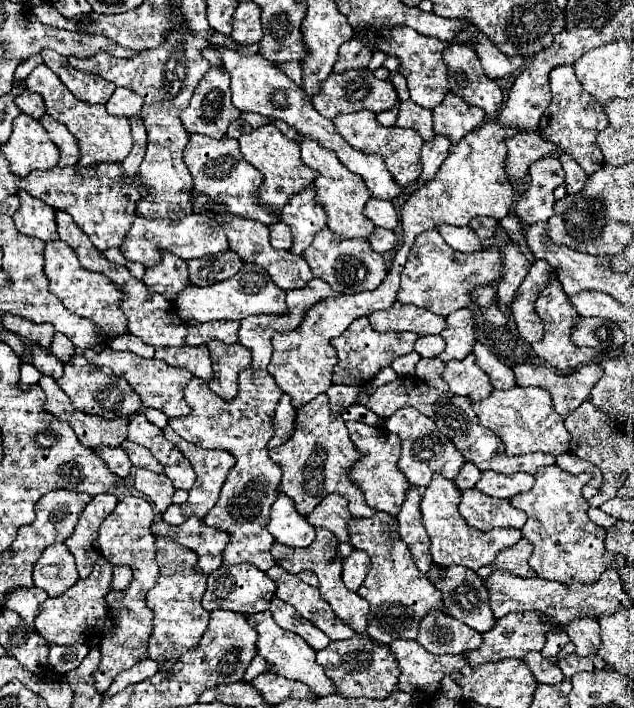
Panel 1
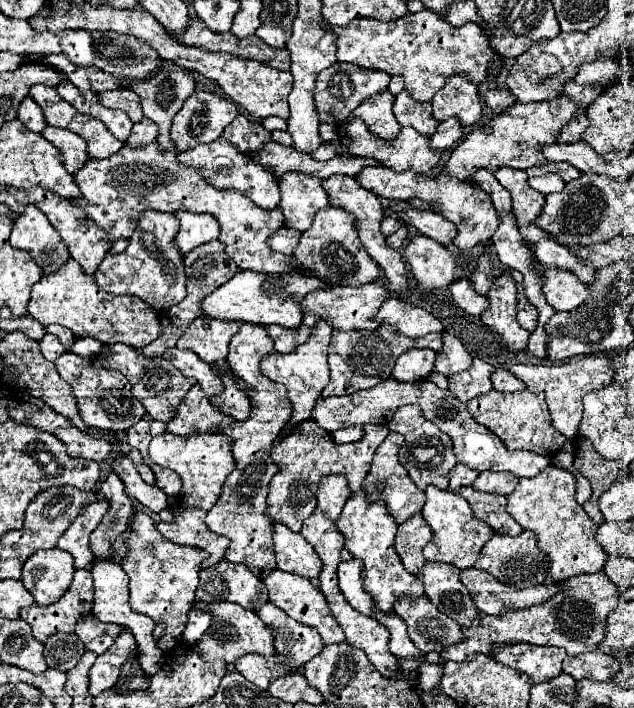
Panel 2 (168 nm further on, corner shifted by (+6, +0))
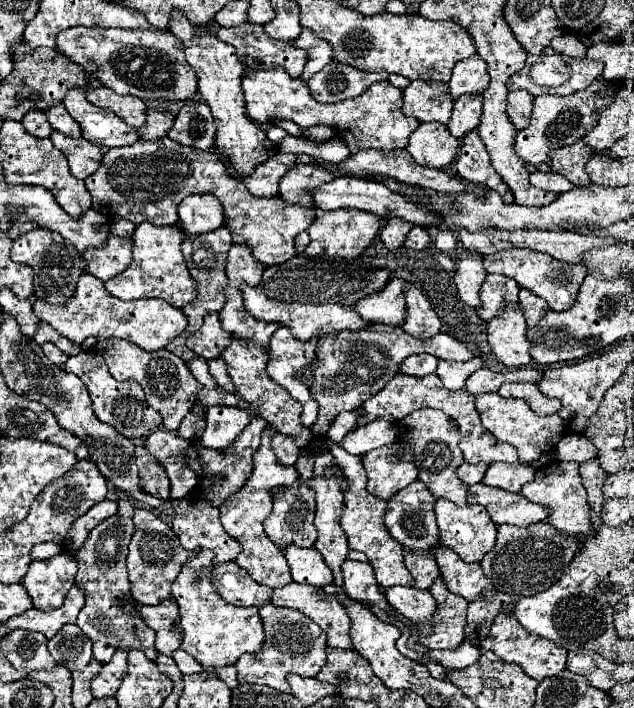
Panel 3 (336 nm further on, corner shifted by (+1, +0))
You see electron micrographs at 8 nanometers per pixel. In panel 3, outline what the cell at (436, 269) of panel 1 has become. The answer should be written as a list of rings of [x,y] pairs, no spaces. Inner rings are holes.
[[[488,274],[480,288],[480,302],[484,304],[484,320],[492,320],[506,306],[518,304],[518,284],[502,274]]]

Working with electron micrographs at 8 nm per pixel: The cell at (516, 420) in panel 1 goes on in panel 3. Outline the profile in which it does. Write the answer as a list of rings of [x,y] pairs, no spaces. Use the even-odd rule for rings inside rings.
[[[478,394],[476,396],[476,410],[482,418],[482,424],[500,440],[508,442],[518,450],[518,460],[522,464],[530,464],[538,460],[542,452],[552,450],[560,438],[564,436],[564,424],[558,414],[552,416],[536,416],[532,408],[524,400],[514,398],[502,398],[500,394]]]

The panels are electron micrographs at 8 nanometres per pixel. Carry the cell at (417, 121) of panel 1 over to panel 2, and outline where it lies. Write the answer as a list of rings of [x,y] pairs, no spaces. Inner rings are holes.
[[[405,90],[395,98],[393,112],[401,126],[411,126],[423,136],[431,136],[439,126],[439,122],[431,114],[431,104],[415,102]]]

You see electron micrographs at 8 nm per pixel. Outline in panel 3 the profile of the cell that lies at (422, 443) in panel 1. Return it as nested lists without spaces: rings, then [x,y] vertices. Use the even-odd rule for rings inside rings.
[[[416,410],[408,416],[404,416],[398,422],[398,430],[400,436],[408,442],[414,444],[414,460],[416,466],[420,470],[420,480],[426,484],[426,488],[436,496],[436,498],[444,498],[454,502],[456,506],[466,506],[466,492],[468,492],[468,484],[464,484],[458,476],[456,476],[456,468],[464,462],[462,452],[458,448],[458,440],[460,440],[460,432],[458,428],[454,428],[450,424],[450,420],[442,414],[442,410]]]

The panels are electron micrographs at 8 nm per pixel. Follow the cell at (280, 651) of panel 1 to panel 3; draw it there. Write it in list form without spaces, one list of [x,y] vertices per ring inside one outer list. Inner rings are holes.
[[[202,548],[182,566],[182,572],[172,584],[172,596],[180,606],[180,624],[184,630],[180,648],[192,654],[206,670],[236,664],[244,652],[260,652],[264,642],[264,628],[258,608],[232,606],[222,600],[222,596],[212,586],[212,558],[214,552],[210,552],[210,548]]]

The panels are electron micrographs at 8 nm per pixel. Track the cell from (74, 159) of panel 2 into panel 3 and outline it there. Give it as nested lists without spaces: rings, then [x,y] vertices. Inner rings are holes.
[[[52,132],[50,140],[68,158],[72,176],[84,180],[100,166],[100,160],[104,154],[98,144],[92,144],[84,138],[70,138],[70,136],[64,136],[62,132]]]

